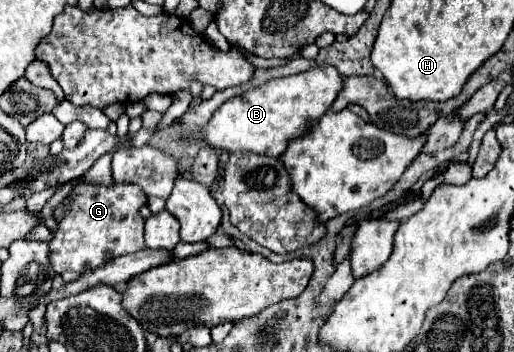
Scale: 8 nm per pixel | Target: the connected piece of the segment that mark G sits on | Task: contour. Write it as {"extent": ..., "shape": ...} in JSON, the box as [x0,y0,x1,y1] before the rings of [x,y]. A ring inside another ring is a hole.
{"extent":[50,183,146,273],"shape":[[[114,183],[114,187],[96,187],[96,185],[76,185],[76,199],[70,211],[64,211],[62,205],[54,209],[58,221],[58,231],[54,241],[50,241],[50,261],[58,273],[76,271],[84,273],[86,269],[100,267],[104,261],[116,255],[142,251],[144,245],[144,217],[140,217],[140,207],[146,205],[146,195],[138,185]]]}

